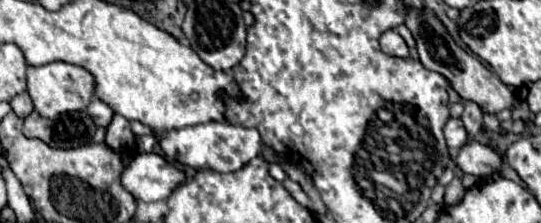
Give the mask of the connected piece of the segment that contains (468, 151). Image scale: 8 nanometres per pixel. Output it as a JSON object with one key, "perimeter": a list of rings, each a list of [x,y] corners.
{"perimeter":[[[473,142],[473,144],[465,144],[459,150],[457,166],[463,172],[473,174],[473,176],[489,176],[493,172],[501,172],[503,158],[489,146]]]}

